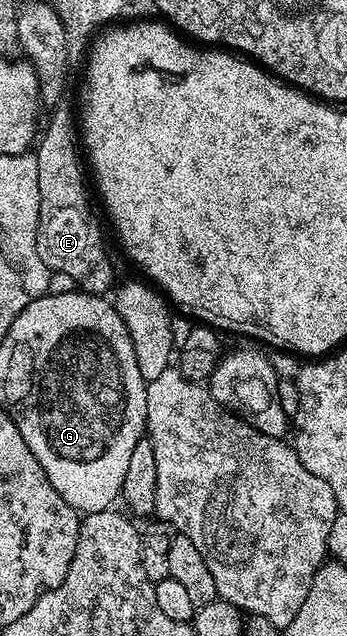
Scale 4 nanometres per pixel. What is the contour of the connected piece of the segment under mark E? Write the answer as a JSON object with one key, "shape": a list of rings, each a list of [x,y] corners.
{"shape":[[[67,103],[55,106],[49,113],[52,114],[48,117],[48,126],[45,129],[43,126],[34,145],[34,156],[38,163],[40,204],[36,232],[38,255],[49,271],[69,274],[83,292],[104,295],[113,288],[117,277],[112,270],[112,261],[104,250],[104,241],[100,238],[100,229],[96,226],[95,215],[92,214],[92,201],[88,198],[90,181],[86,176],[82,145],[78,140],[78,117],[77,114],[76,117],[72,114]]]}

